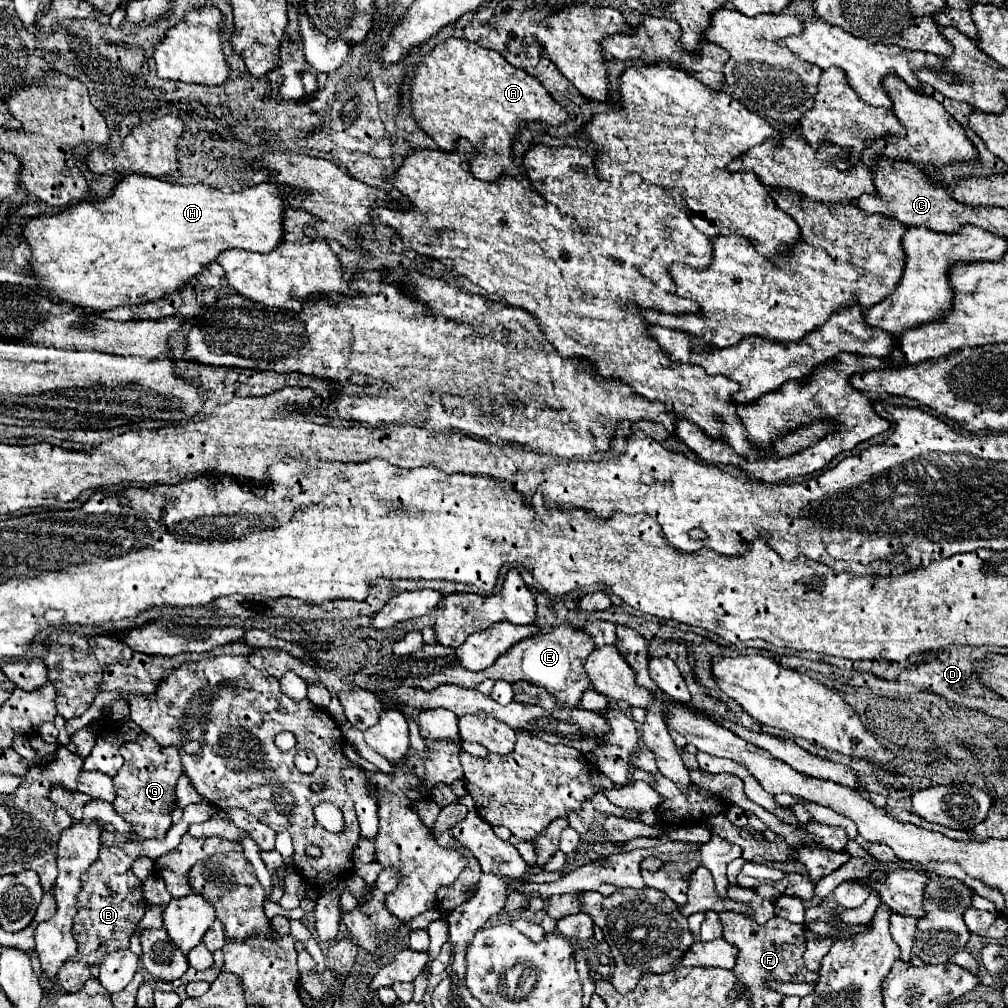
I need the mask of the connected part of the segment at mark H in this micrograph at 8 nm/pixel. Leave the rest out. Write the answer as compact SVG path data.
M141 174L125 176L105 202L81 202L55 216L39 216L23 224L23 236L33 250L31 268L39 278L39 286L85 308L115 310L119 306L137 306L163 296L171 296L183 288L223 250L243 248L251 252L271 252L283 242L283 214L289 206L287 198L301 194L299 188L279 184L259 184L243 192L221 192L205 184L181 186Z

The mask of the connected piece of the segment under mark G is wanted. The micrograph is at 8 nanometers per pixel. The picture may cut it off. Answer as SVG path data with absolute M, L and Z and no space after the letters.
M149 734L137 736L135 742L125 742L119 748L125 758L121 770L113 778L117 800L113 802L117 814L129 822L141 838L163 840L171 828L171 812L175 808L175 788L183 774L177 748L159 746Z

